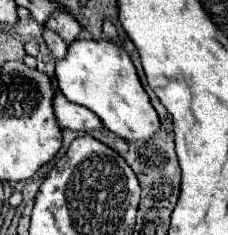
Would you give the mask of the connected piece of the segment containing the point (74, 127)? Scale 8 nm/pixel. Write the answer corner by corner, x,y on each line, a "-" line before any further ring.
56,91
56,95
54,95
54,111
56,111
58,125
62,129
88,133
88,131
102,127
102,121
90,109
70,103
60,91

